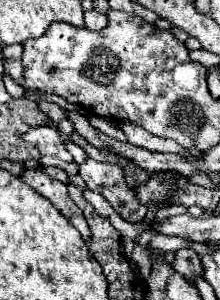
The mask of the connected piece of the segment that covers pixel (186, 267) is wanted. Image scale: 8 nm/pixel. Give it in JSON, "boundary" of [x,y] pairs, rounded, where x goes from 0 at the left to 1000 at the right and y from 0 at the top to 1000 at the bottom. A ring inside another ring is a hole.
{"boundary":[[[859,827],[800,837],[782,893],[800,893],[855,940],[882,940],[882,927],[918,920],[918,900],[927,900],[905,850]]]}

